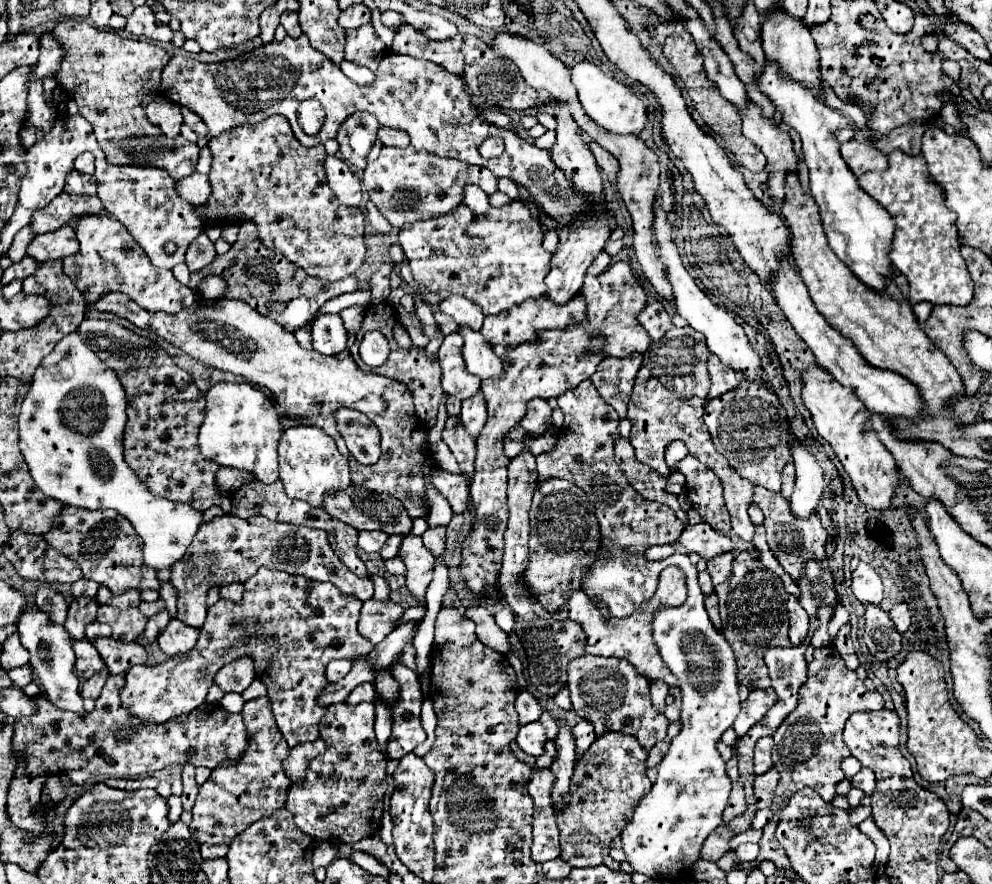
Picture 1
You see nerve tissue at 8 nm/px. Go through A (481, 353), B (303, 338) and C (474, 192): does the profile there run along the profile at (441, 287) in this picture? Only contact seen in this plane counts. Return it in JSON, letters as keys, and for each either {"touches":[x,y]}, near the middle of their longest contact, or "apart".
{"A":"apart","B":"apart","C":{"touches":[473,211]}}

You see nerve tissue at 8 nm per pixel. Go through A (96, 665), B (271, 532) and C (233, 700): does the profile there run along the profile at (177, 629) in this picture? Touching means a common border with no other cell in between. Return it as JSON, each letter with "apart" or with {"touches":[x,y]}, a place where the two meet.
{"A":"apart","B":{"touches":[185,623]},"C":"apart"}

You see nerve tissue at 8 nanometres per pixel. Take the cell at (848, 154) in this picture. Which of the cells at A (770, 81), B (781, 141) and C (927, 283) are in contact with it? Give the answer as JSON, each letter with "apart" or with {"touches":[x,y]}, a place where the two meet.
{"A":{"touches":[844,159]},"B":"apart","C":{"touches":[877,170]}}

